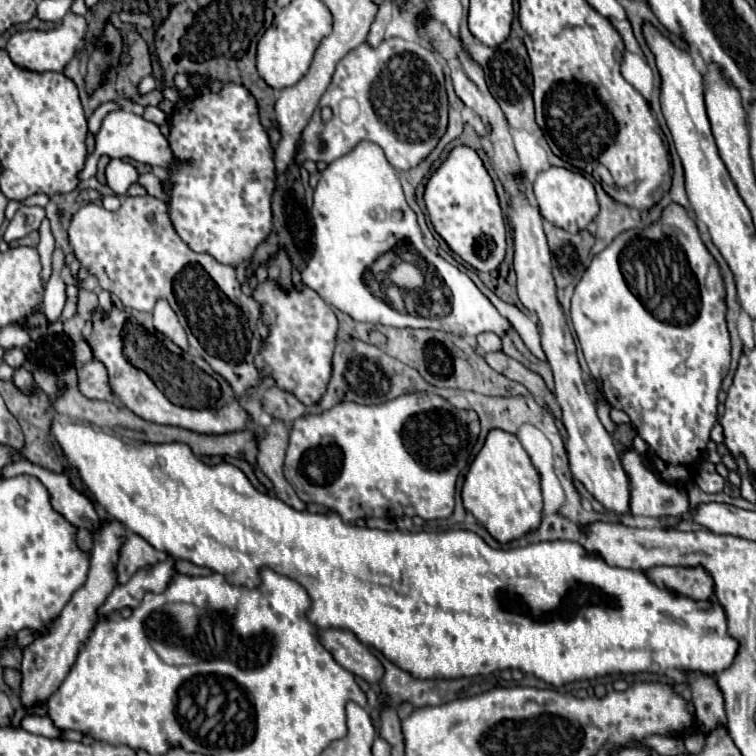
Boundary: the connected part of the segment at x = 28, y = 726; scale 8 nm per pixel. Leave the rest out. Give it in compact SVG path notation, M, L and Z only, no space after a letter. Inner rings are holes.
M25 716L21 720L21 726L31 734L41 734L47 738L61 736L61 730L53 724L53 720L49 720L49 716Z

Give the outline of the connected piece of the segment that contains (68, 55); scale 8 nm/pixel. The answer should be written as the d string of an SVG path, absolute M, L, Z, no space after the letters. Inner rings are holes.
M67 12L65 18L51 30L23 30L13 34L7 40L7 52L11 56L11 60L27 70L35 70L35 72L63 72L63 68L71 62L79 42L83 40L83 34L87 30L87 20L81 14L75 12Z

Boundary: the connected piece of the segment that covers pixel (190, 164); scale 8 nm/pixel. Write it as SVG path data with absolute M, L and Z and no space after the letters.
M223 84L221 92L213 94L211 90L205 90L201 94L197 94L195 100L189 100L189 102L179 102L175 112L169 116L169 124L171 124L171 134L169 134L169 144L171 144L171 150L175 154L175 158L181 162L179 170L171 172L171 180L173 180L173 188L167 190L167 194L171 196L171 202L169 202L169 214L171 214L171 220L173 220L173 226L177 230L177 234L181 236L181 240L185 244L189 244L191 250L195 252L207 252L211 254L213 258L217 258L219 262L223 264L231 264L231 266L237 266L239 262L243 260L249 260L253 258L253 252L257 248L259 242L263 242L267 238L267 234L271 232L271 194L275 190L275 162L273 162L273 148L271 148L271 142L269 142L269 136L265 132L265 128L261 126L259 122L259 114L257 114L257 102L253 100L253 96L249 94L247 88L239 86L239 84Z

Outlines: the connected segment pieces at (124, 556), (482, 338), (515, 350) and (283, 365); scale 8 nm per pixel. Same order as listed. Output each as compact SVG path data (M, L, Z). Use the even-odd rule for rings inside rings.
M129 532L125 544L121 546L121 556L119 556L119 564L117 564L119 584L125 584L137 570L141 570L149 564L163 562L165 558L167 558L165 552L153 548L145 538Z
M483 332L477 336L477 342L479 342L479 348L483 352L499 352L501 350L501 338L493 332Z
M511 328L509 332L505 332L503 336L503 352L515 360L519 360L521 364L525 364L529 370L537 372L539 376L543 376L545 384L549 386L549 390L553 390L553 374L551 374L551 368L547 362L541 362L537 360L529 350L527 346L523 344L523 340L519 338L519 334Z
M267 278L263 284L257 284L251 296L261 304L261 318L269 330L255 356L257 370L261 376L273 376L277 388L291 392L305 406L321 402L333 372L331 358L337 338L335 312L305 284L301 288L293 284L293 288L285 290L281 284Z

